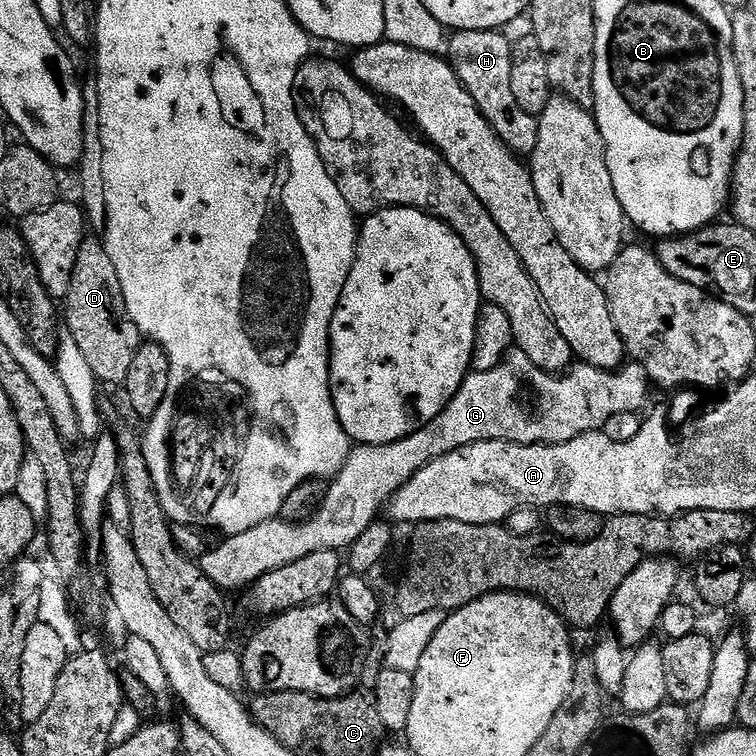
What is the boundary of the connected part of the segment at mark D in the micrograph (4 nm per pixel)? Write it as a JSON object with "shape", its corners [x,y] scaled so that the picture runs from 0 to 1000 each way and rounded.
{"shape":[[[114,315],[106,323],[93,384],[82,397],[82,423],[108,463],[110,472],[118,479],[128,504],[134,509],[163,509],[167,495],[172,492],[172,479],[177,479],[177,468],[187,458],[188,446],[180,434],[167,431],[156,362],[151,357],[151,349],[146,347],[143,332],[131,316]]]}

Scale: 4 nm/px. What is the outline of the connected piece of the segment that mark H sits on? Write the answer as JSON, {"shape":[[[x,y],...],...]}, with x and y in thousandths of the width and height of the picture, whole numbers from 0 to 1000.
{"shape":[[[607,40],[597,44],[590,58],[590,78],[603,95],[603,102],[611,108],[627,132],[635,149],[646,159],[648,167],[661,180],[661,187],[671,190],[684,204],[702,204],[712,188],[710,155],[696,151],[685,135],[680,135],[680,119],[675,119],[675,82],[677,81],[679,54],[673,53],[665,41],[652,40]]]}

